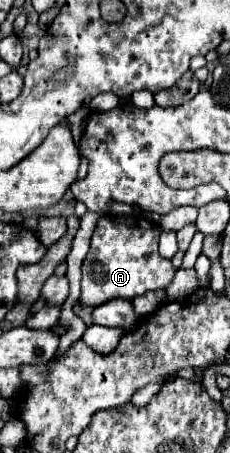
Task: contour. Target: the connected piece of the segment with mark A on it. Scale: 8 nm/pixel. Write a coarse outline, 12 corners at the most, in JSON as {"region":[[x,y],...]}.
{"region":[[103,216],[81,264],[81,302],[167,288],[161,228]]}

